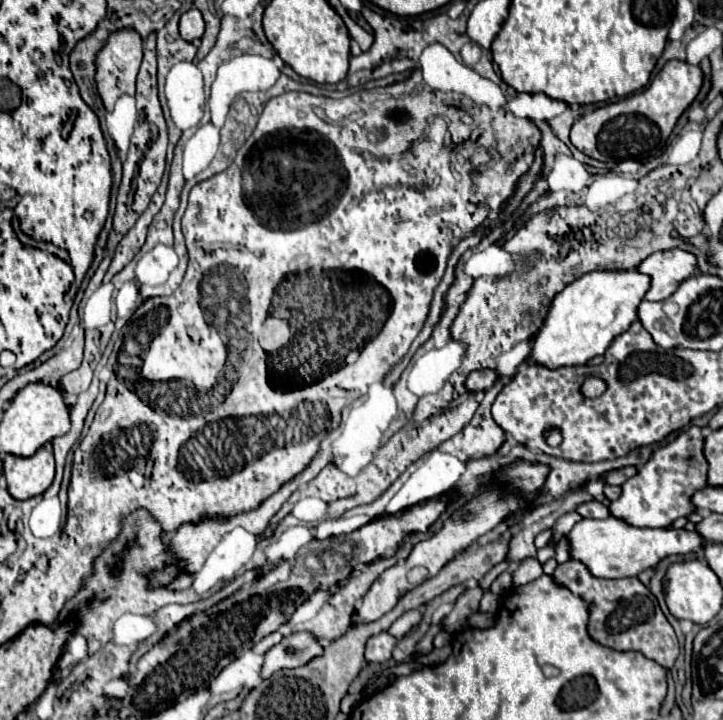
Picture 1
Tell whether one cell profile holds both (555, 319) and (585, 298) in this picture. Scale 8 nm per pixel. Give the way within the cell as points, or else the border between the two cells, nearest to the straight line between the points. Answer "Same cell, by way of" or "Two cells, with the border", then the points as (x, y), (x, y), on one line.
Same cell, by way of (571, 306)

